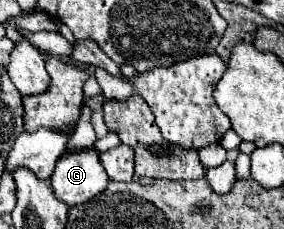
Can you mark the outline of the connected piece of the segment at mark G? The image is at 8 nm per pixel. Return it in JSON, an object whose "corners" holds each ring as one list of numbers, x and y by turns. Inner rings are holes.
{"corners":[[96,149,72,151,62,155,50,181,54,195,70,207,90,201,108,185,106,171,98,161]]}

